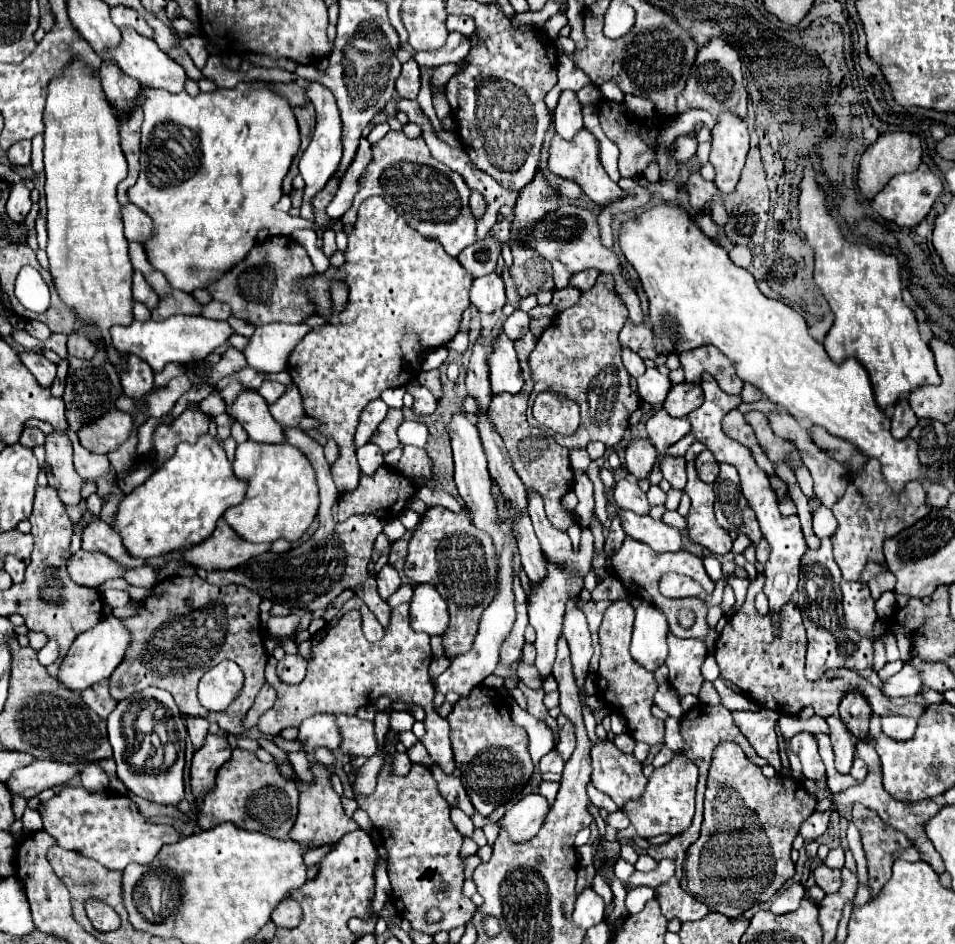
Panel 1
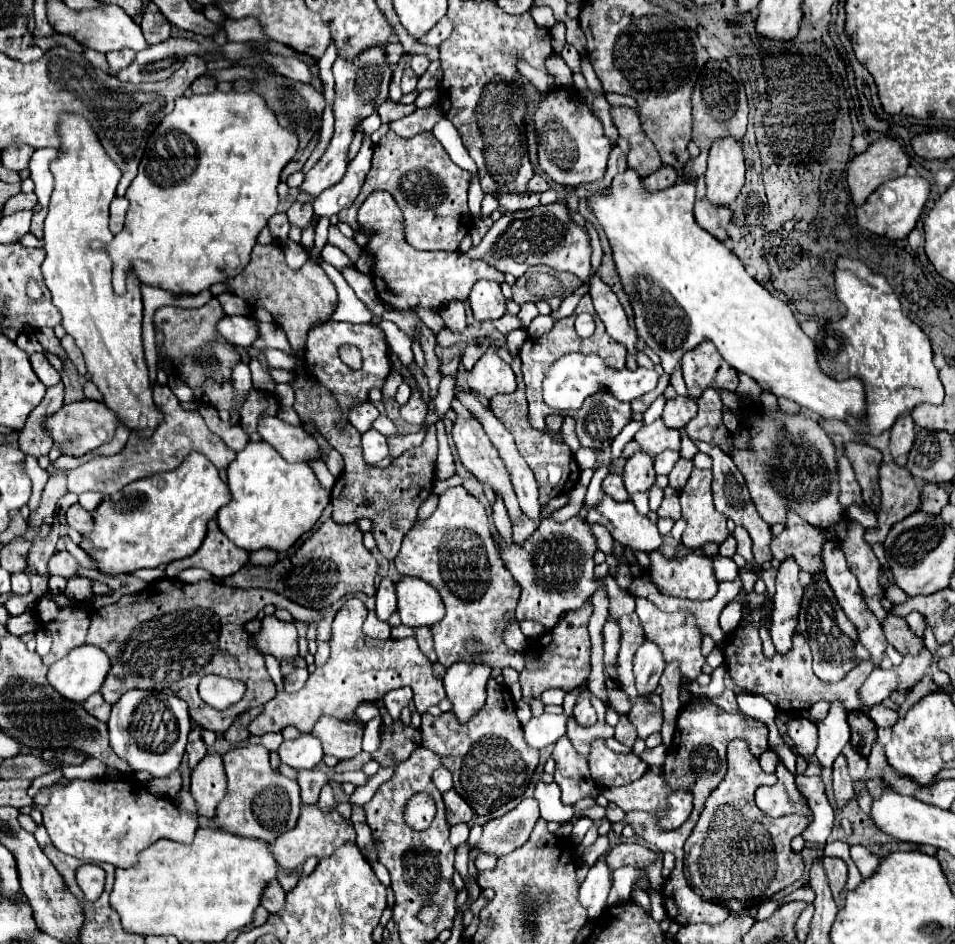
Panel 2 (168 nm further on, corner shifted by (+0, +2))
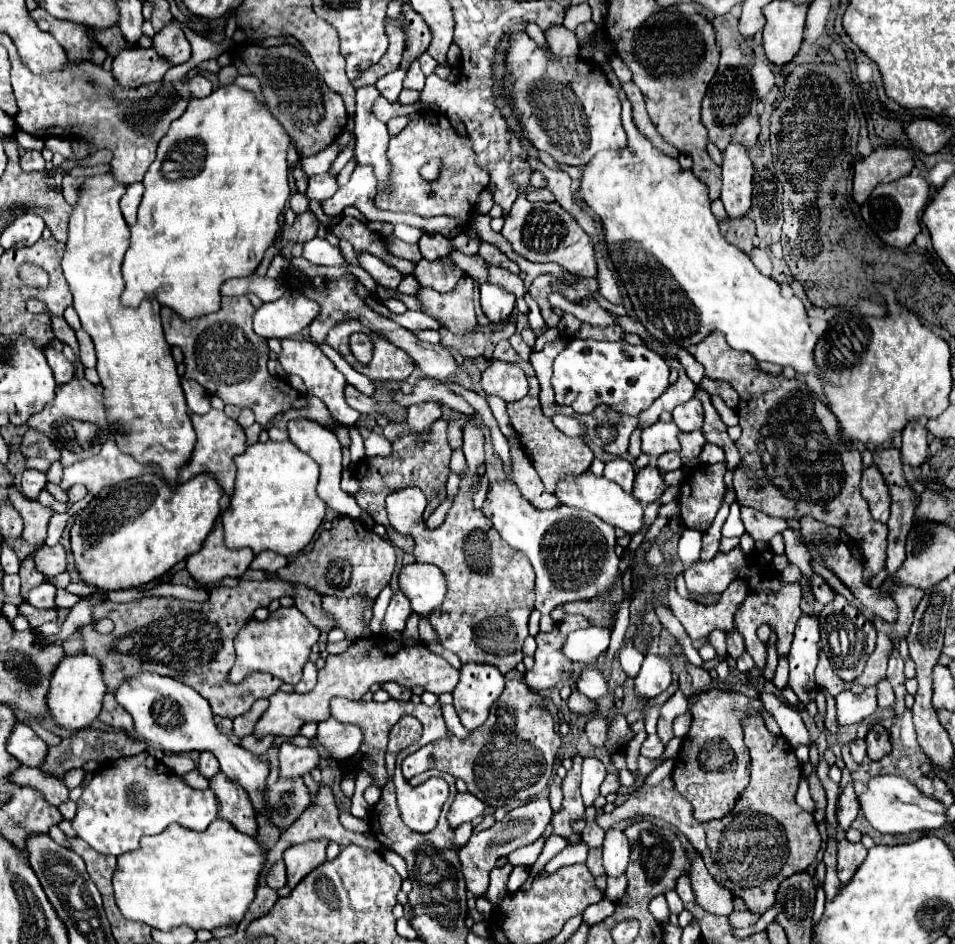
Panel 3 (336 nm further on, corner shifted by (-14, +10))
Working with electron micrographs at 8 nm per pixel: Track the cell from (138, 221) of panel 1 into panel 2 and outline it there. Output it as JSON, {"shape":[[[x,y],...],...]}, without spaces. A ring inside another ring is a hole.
{"shape":[[[115,197],[115,201],[111,203],[111,233],[113,235],[117,235],[125,225],[127,207],[129,207],[127,197]]]}

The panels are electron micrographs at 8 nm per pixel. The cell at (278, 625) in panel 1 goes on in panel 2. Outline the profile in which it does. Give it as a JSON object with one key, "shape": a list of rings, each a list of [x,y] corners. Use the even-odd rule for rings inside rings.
{"shape":[[[265,617],[261,621],[261,631],[251,637],[251,645],[261,655],[273,655],[279,661],[279,665],[281,665],[281,675],[283,677],[287,677],[295,669],[295,665],[291,663],[291,659],[297,657],[297,629],[295,629],[293,623],[283,623],[277,617]]]}

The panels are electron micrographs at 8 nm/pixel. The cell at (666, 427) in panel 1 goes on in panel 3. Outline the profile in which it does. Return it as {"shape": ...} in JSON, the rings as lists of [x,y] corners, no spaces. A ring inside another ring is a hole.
{"shape":[[[657,421],[643,431],[641,449],[651,457],[659,457],[661,453],[667,453],[667,451],[679,451],[681,449],[681,443],[677,437],[679,433],[681,431],[673,421],[669,423]]]}

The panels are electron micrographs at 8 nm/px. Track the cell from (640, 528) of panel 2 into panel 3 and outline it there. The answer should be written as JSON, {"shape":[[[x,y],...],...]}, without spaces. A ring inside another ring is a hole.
{"shape":[[[585,471],[581,475],[565,475],[561,479],[561,483],[557,485],[555,495],[561,499],[563,505],[585,509],[585,511],[601,517],[603,521],[611,523],[613,527],[625,529],[631,535],[639,533],[643,529],[643,525],[645,525],[641,501],[637,501],[633,495],[625,493],[617,483],[611,483],[605,477],[595,477],[591,471]]]}

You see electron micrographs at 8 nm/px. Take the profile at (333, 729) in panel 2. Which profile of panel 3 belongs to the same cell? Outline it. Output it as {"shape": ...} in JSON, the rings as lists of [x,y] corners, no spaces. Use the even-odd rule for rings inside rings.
{"shape":[[[329,717],[327,721],[319,723],[317,741],[327,747],[335,761],[349,759],[359,751],[359,745],[363,745],[363,731],[357,725],[347,725]]]}

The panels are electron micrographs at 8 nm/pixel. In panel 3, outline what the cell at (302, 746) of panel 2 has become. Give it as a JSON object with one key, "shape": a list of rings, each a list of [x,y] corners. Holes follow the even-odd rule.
{"shape":[[[285,741],[279,749],[279,761],[281,761],[281,775],[293,779],[315,769],[321,757],[315,747],[299,747],[295,743]]]}

